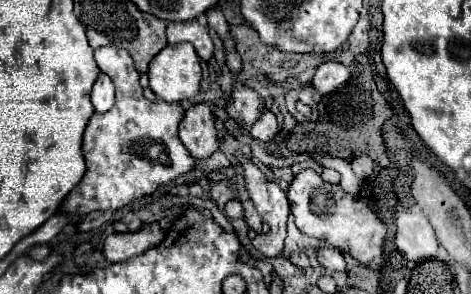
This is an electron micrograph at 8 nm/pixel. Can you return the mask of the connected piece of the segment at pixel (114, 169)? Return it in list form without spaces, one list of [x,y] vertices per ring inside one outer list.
[[[100,47],[94,51],[94,59],[100,71],[110,75],[116,85],[116,103],[106,113],[94,113],[86,127],[82,145],[86,173],[58,209],[58,213],[74,219],[96,209],[116,211],[142,195],[154,193],[158,185],[174,181],[194,165],[192,155],[178,139],[178,123],[184,115],[184,107],[180,103],[148,101],[142,95],[138,71],[126,49]]]

